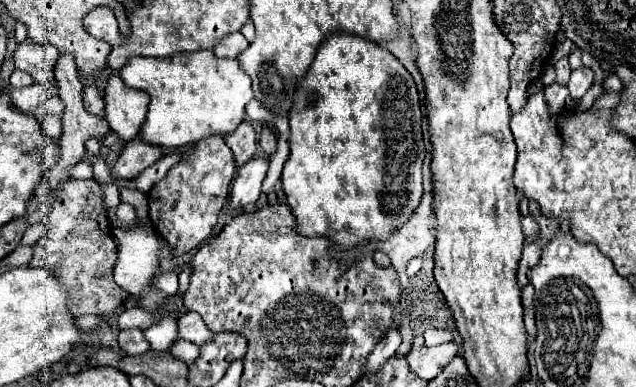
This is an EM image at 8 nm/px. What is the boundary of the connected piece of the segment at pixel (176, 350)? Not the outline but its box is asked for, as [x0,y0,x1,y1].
[172,340,198,364]

